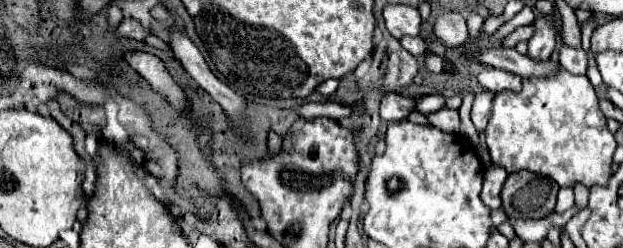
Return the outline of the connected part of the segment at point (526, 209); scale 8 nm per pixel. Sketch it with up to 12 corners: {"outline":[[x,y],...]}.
{"outline":[[521,170],[501,198],[509,218],[547,218],[555,180]]}

